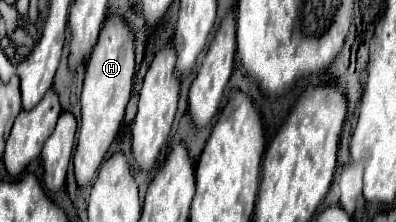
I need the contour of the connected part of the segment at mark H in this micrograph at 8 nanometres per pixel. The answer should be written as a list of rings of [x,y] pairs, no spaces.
[[[107,18],[107,26],[103,26],[103,38],[99,38],[99,46],[95,46],[95,54],[91,54],[91,62],[87,62],[85,66],[85,82],[81,92],[81,130],[73,156],[75,180],[79,188],[85,188],[95,178],[111,142],[119,132],[119,126],[125,116],[125,106],[129,102],[133,88],[133,74],[135,74],[133,36],[129,34],[121,18]]]

